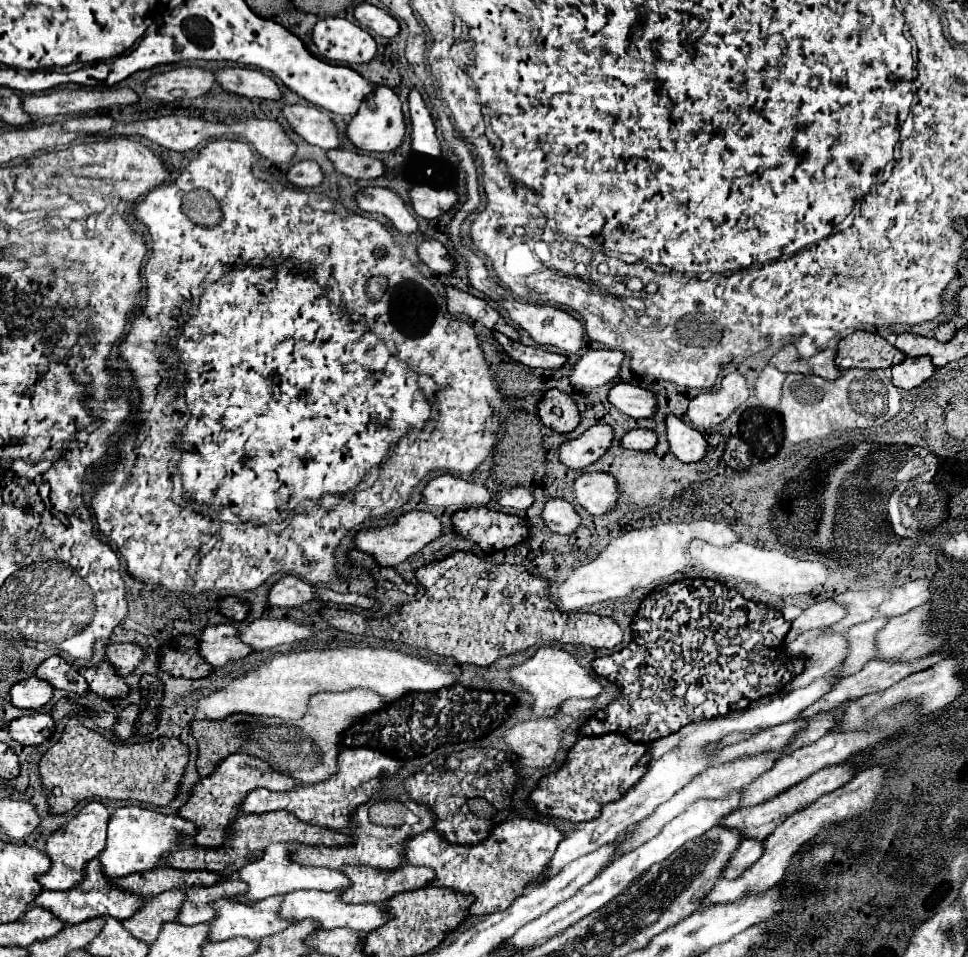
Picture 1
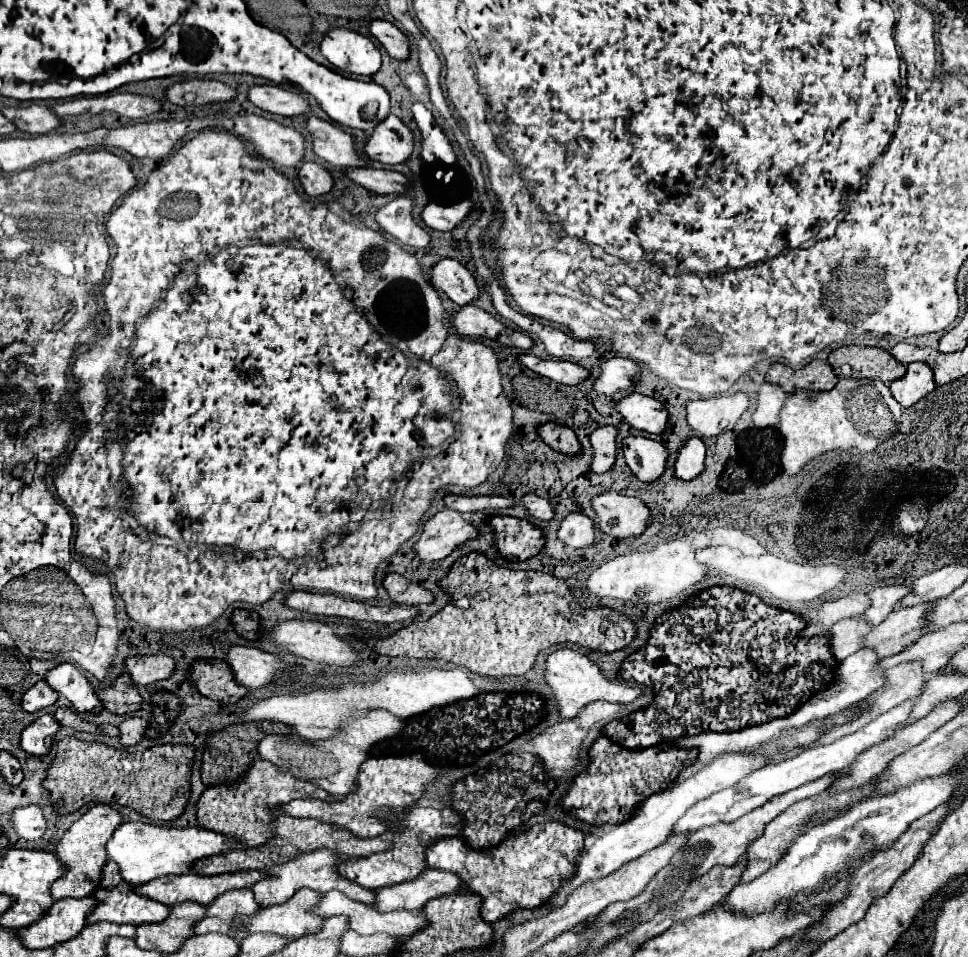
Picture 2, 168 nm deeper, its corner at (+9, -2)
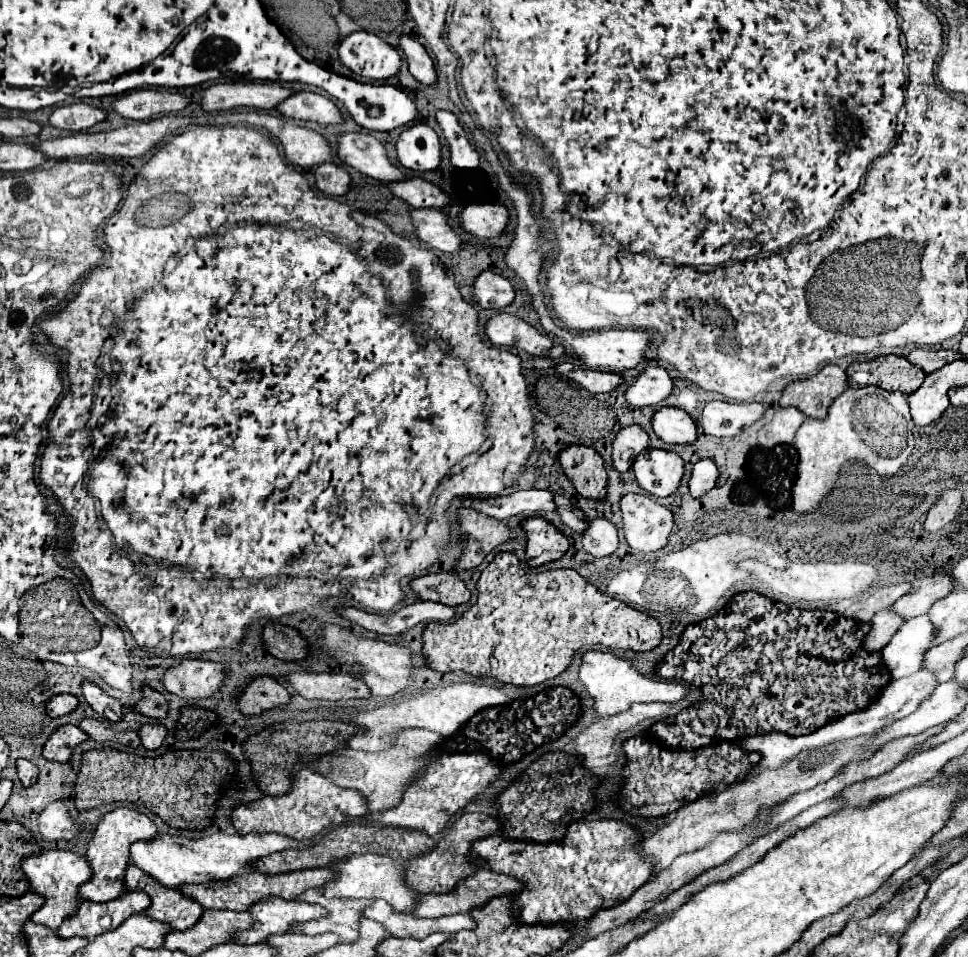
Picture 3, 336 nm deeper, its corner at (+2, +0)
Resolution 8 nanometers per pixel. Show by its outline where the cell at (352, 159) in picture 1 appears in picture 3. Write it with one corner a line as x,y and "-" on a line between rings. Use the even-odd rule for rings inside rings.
411,177
407,183
391,183
389,189
415,209
445,209
451,203
449,195
445,195
437,185
427,183
419,177

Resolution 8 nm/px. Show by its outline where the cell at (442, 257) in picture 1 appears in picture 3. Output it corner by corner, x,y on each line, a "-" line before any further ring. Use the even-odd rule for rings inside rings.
483,271
477,277
473,289
475,289
477,303
485,309
503,309
511,305
515,299
515,289
511,281
493,271

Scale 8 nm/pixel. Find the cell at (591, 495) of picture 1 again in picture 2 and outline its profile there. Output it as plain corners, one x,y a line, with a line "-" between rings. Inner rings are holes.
616,491
592,497
592,509
600,531
614,539
640,535
650,521
650,511
638,497
620,495

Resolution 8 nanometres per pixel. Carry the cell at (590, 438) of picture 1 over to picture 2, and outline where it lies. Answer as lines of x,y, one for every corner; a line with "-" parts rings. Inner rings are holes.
608,425
598,427
590,435
590,443
592,443
592,451
594,451
590,471
592,473
608,471
616,461
616,429
608,427

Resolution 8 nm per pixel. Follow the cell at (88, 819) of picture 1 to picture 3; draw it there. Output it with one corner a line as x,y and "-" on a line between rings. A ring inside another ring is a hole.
117,807
115,811
103,815
103,819
99,821
99,827
95,831
95,837
89,843
87,849
87,861
93,869
93,879
87,881
81,887
81,899
89,899
95,903
107,903
117,899
119,895
123,895
125,891
125,871
127,865
131,863
131,855
129,855
129,847
135,841
151,841
157,837
157,825
143,813
129,809
129,807

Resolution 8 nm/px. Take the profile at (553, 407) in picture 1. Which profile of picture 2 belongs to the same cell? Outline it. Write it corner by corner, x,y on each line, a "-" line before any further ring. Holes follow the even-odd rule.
544,423
538,427
538,435
544,439
544,443
548,443
556,451
562,451
568,455
580,453
580,443
576,439
576,433
566,425

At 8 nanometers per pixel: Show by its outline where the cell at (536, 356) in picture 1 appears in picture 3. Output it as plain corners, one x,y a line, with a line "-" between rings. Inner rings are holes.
559,363
555,369
557,369
557,373
573,379
575,383
579,383
581,387
585,387
591,393
611,393
623,383
623,377
617,373
581,369
573,363

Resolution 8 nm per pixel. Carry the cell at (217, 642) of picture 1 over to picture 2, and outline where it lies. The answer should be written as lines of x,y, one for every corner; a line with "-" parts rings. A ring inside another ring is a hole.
232,645
226,651
226,663
230,665
236,683
244,687
262,687
286,667
286,663
274,655
244,645

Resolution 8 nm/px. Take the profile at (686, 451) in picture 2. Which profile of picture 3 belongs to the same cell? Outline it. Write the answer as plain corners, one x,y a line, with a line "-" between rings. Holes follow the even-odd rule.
711,459
697,461
695,467
693,467
693,473
691,473
691,479
689,479
691,497
699,499
705,493
709,493
715,487
717,477
719,477
719,471
717,471
717,467
715,467
715,463

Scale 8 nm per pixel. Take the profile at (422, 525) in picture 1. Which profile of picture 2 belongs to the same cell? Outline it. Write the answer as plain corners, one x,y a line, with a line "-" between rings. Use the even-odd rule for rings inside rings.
444,509
424,523
420,539
414,543
414,553
420,559
438,561
450,555
460,543
474,539
476,529
462,519
460,513

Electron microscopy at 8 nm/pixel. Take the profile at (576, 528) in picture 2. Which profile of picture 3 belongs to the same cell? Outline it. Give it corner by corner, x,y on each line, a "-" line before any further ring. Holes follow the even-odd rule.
593,519
589,529
581,535
583,547
593,557
607,557
613,555
619,547
617,527
607,519

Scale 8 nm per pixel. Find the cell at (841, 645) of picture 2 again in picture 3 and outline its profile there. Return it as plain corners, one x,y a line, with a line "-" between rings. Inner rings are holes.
891,609
879,611
871,621
871,635
867,635
863,641
865,649
867,651
879,651
881,647
885,647
891,641
891,637
895,635
895,631
903,625
903,621
905,619

